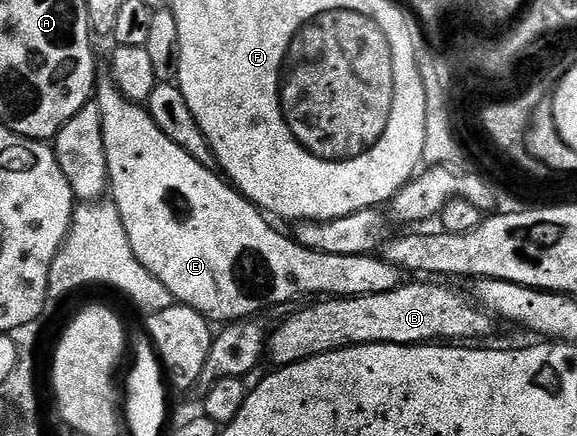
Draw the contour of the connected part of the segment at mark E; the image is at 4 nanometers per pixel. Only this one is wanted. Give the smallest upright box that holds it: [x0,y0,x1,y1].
[94,81,402,325]

